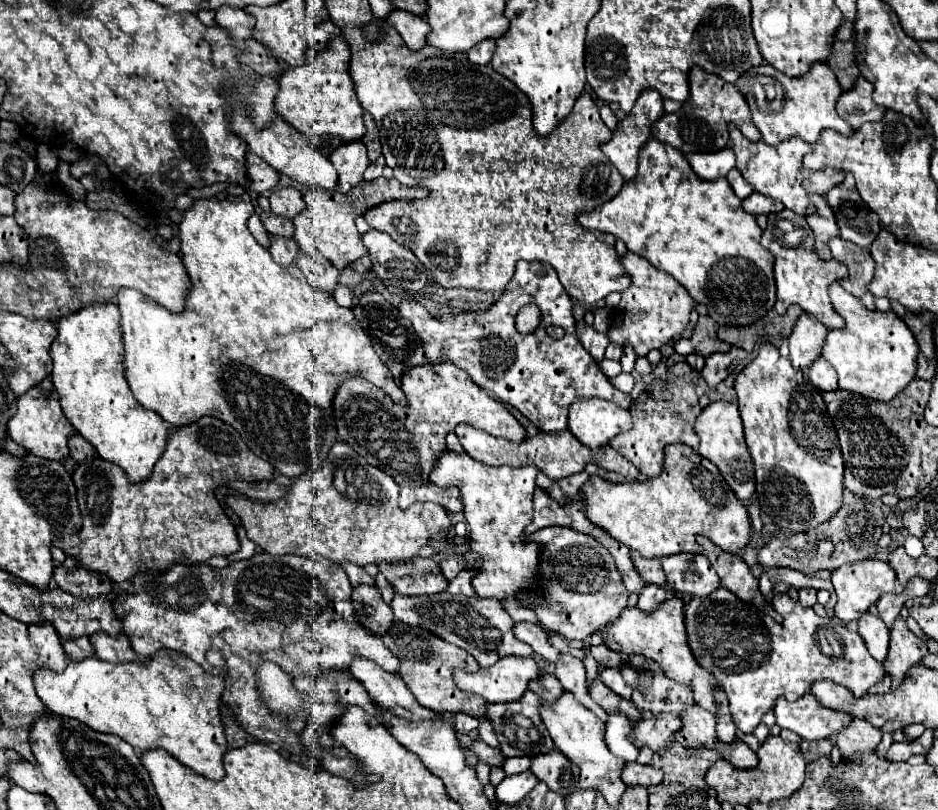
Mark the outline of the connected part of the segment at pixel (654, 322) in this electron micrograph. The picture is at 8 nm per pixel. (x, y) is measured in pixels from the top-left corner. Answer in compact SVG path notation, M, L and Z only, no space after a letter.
M626 251L620 257L620 263L630 275L632 285L622 291L622 301L616 307L618 317L614 317L614 325L608 329L610 341L624 345L624 341L628 339L636 355L648 355L650 349L660 349L664 343L678 341L688 327L694 299L668 273L654 269L646 259L634 253Z

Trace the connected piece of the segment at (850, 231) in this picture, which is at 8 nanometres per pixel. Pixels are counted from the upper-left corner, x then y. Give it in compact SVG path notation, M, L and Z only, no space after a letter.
M838 185L824 197L834 209L840 237L860 247L870 247L880 231L880 221L872 209L866 209L866 203L862 201L862 197L858 197L856 187Z

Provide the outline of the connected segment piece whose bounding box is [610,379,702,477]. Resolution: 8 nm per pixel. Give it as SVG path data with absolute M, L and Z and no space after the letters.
M658 379L648 383L640 395L632 401L630 413L634 419L634 427L610 441L622 457L638 467L638 471L646 477L656 477L662 469L664 447L670 443L684 443L692 449L698 449L698 433L694 429L694 421L700 413L698 395L692 383L684 379Z

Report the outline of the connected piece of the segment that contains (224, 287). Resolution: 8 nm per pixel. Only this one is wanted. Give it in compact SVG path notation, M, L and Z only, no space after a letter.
M204 197L204 199L196 199L194 205L190 209L184 211L186 215L182 217L180 225L178 225L178 233L182 239L182 261L186 267L186 273L190 277L190 289L186 293L186 307L182 313L170 313L168 309L164 309L162 305L158 305L156 301L146 299L144 293L138 293L136 289L120 289L118 291L118 309L120 309L120 329L122 329L122 339L124 339L124 375L126 381L130 385L132 395L138 399L138 403L142 403L146 409L156 411L164 421L168 421L172 427L182 427L188 423L198 421L204 415L214 415L218 419L222 419L224 423L232 425L244 439L244 443L262 459L266 459L268 463L272 463L282 475L294 479L298 475L304 473L304 467L316 467L320 457L326 457L332 443L336 441L336 423L334 423L334 415L332 415L332 397L336 393L338 383L348 377L348 375L360 375L364 379L368 379L370 383L374 383L376 387L384 389L396 403L406 405L404 393L402 389L394 383L392 373L386 369L386 365L380 361L380 357L376 355L370 337L362 331L362 327L358 325L358 321L354 319L354 313L350 309L340 307L332 293L316 289L308 285L304 273L300 267L296 265L288 265L282 267L276 261L272 261L268 249L264 249L254 235L248 231L246 221L248 217L254 213L252 203L246 201L238 201L238 203L228 203L228 201L218 201L214 197Z

